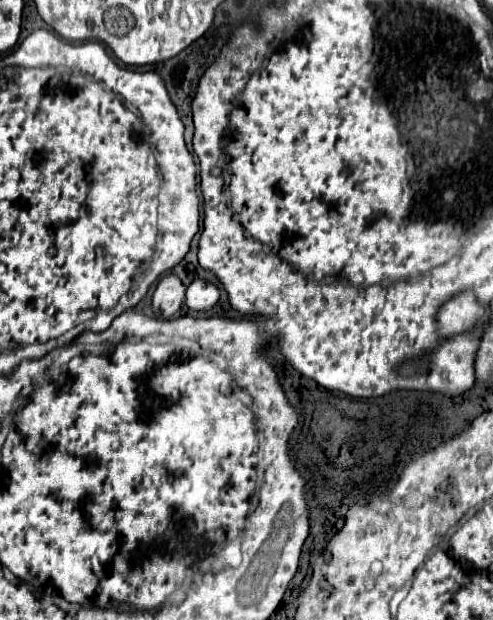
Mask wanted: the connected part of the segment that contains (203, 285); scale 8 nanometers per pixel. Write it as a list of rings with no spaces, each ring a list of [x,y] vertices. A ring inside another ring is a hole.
[[[194,280],[186,290],[186,306],[192,312],[208,312],[218,302],[220,292],[214,284],[204,280]]]

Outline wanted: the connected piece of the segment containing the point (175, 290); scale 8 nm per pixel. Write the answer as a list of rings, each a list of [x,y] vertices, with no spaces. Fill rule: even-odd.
[[[164,276],[152,296],[152,310],[160,318],[172,318],[184,302],[184,286],[178,276]]]

